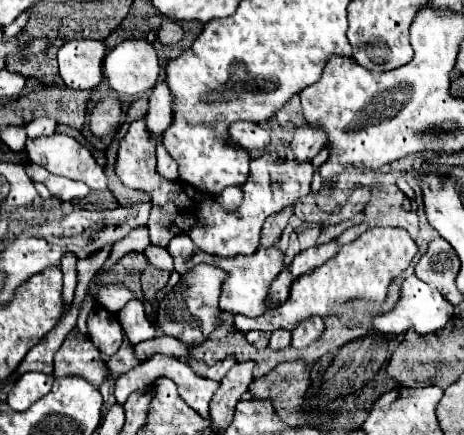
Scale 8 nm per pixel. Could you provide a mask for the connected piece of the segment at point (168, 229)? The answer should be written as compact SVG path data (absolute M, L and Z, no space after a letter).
M143 120L131 122L125 138L119 144L115 174L127 188L143 190L151 196L151 216L147 224L149 236L151 244L163 248L167 248L171 236L175 236L177 232L185 232L187 236L191 236L197 248L213 256L253 254L257 250L259 228L263 226L263 220L279 212L283 206L311 192L309 188L313 178L311 164L299 164L295 160L281 164L277 154L263 154L261 158L251 160L251 174L243 186L245 198L243 204L239 206L239 212L223 212L223 208L215 204L213 196L203 196L201 192L195 192L189 186L181 186L179 182L169 182L161 178L155 170L155 146L157 138L151 138L151 134L145 128L145 122Z

